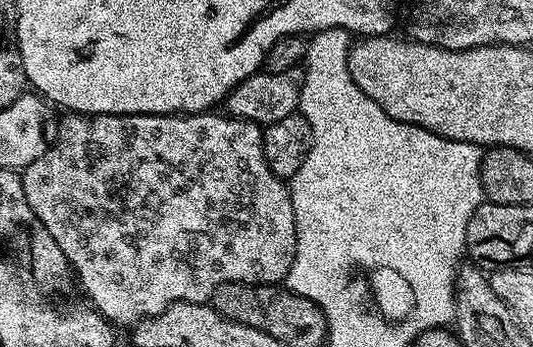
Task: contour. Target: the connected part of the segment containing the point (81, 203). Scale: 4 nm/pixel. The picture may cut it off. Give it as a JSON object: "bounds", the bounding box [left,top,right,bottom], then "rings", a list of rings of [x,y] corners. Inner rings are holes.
{"bounds":[22,111,295,327],"rings":[[[208,111],[206,113],[188,113],[186,115],[172,115],[170,113],[97,113],[94,115],[84,115],[81,113],[71,113],[59,125],[59,134],[54,134],[53,140],[48,144],[41,156],[33,163],[29,163],[26,169],[22,170],[23,190],[25,191],[25,199],[29,203],[31,210],[37,215],[37,219],[41,219],[41,223],[45,223],[45,227],[49,231],[49,235],[53,235],[53,239],[57,239],[57,247],[61,247],[61,251],[65,255],[67,264],[74,276],[77,278],[77,285],[87,292],[86,300],[89,302],[90,308],[93,308],[101,314],[105,320],[110,321],[112,326],[127,325],[133,327],[137,322],[143,321],[146,317],[156,317],[161,311],[165,311],[173,303],[184,301],[185,303],[197,303],[202,305],[210,302],[213,291],[217,291],[217,287],[221,283],[253,283],[254,285],[273,285],[282,282],[287,276],[289,267],[295,258],[295,216],[293,215],[293,203],[291,202],[291,190],[288,182],[271,170],[269,163],[265,159],[265,151],[263,150],[263,129],[253,124],[251,121],[243,121],[239,117],[230,115],[222,115],[218,117],[218,112]]]}

